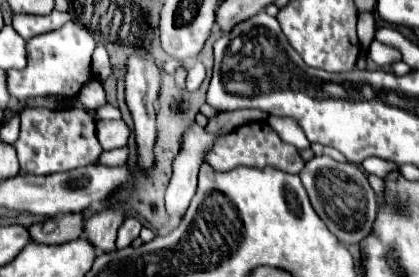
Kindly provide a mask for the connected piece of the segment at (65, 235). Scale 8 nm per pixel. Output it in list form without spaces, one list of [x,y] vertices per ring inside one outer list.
[[[59,214],[29,228],[29,236],[37,244],[65,244],[77,240],[83,232],[81,214]]]

